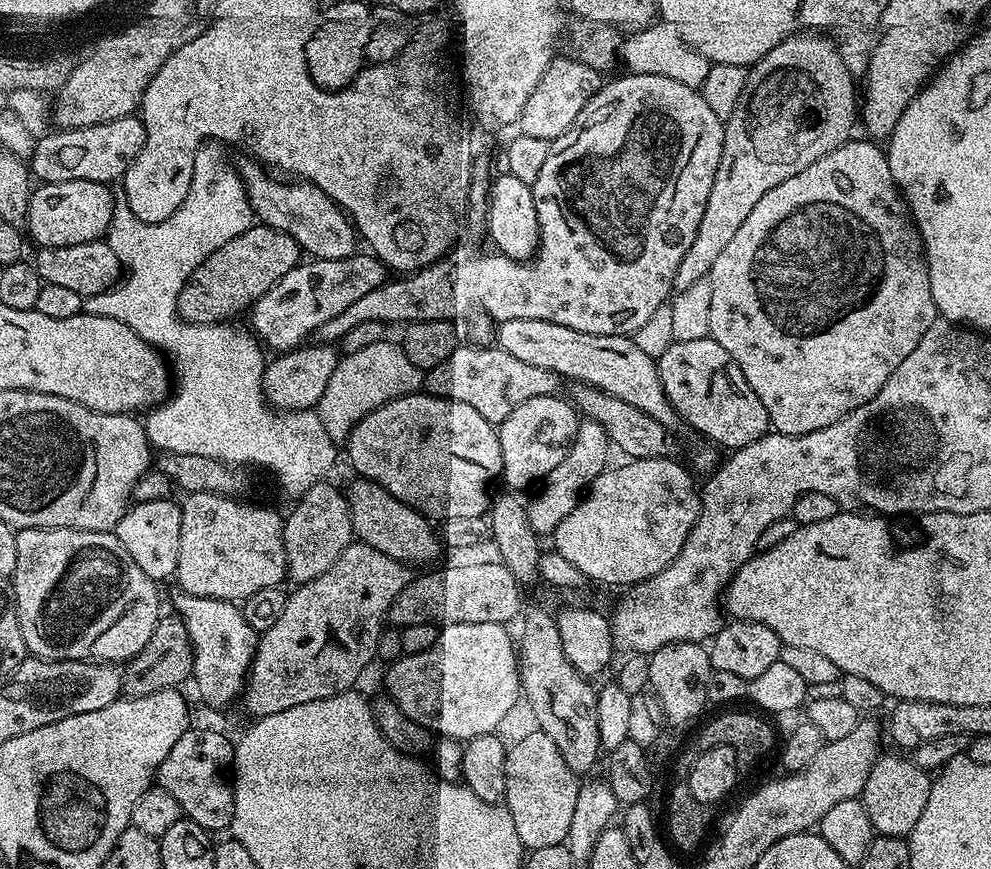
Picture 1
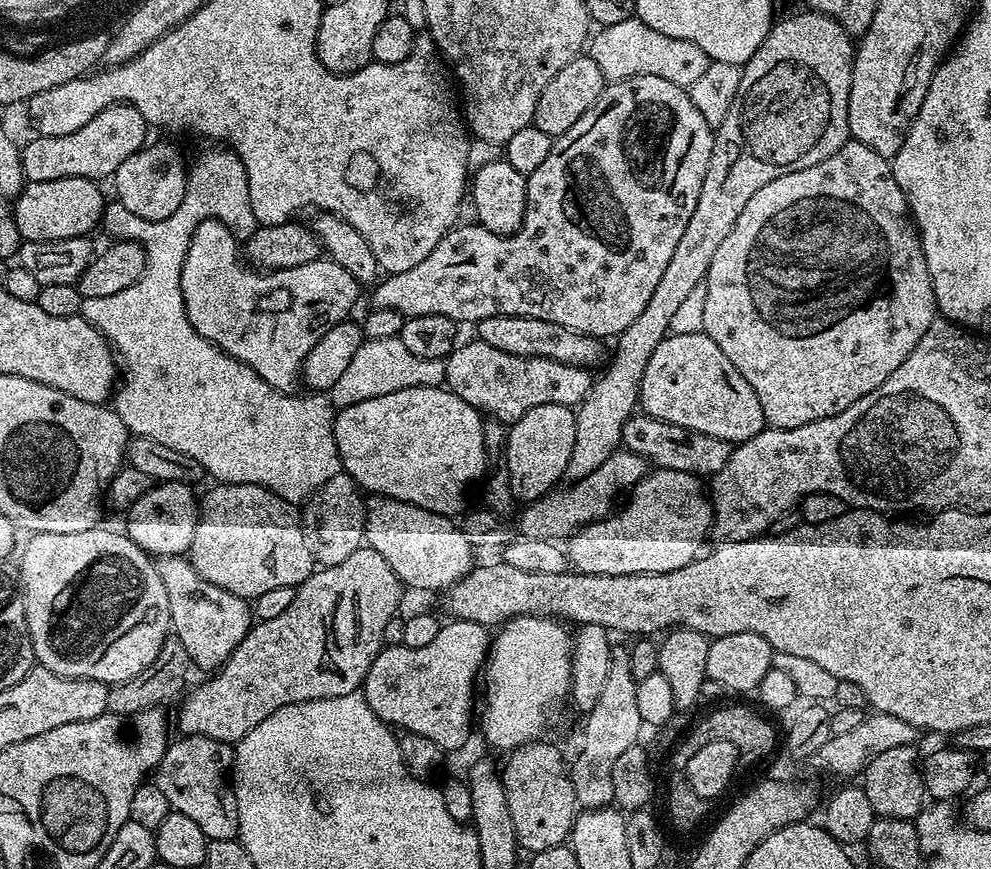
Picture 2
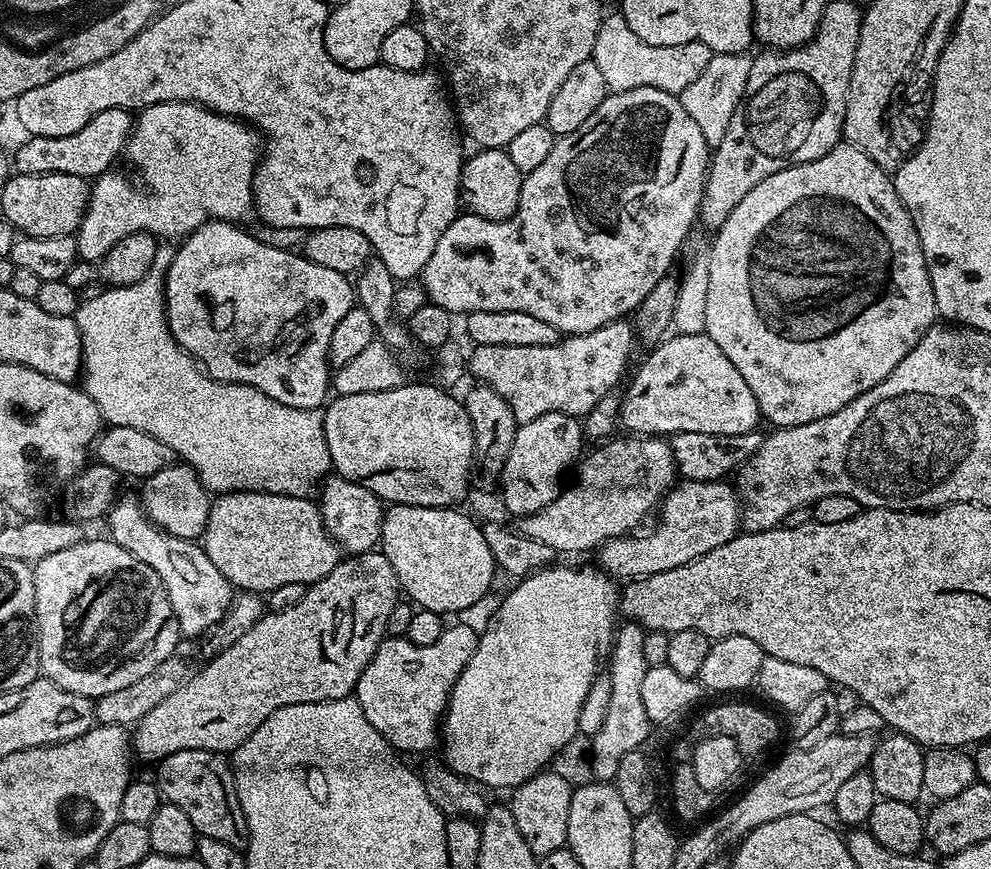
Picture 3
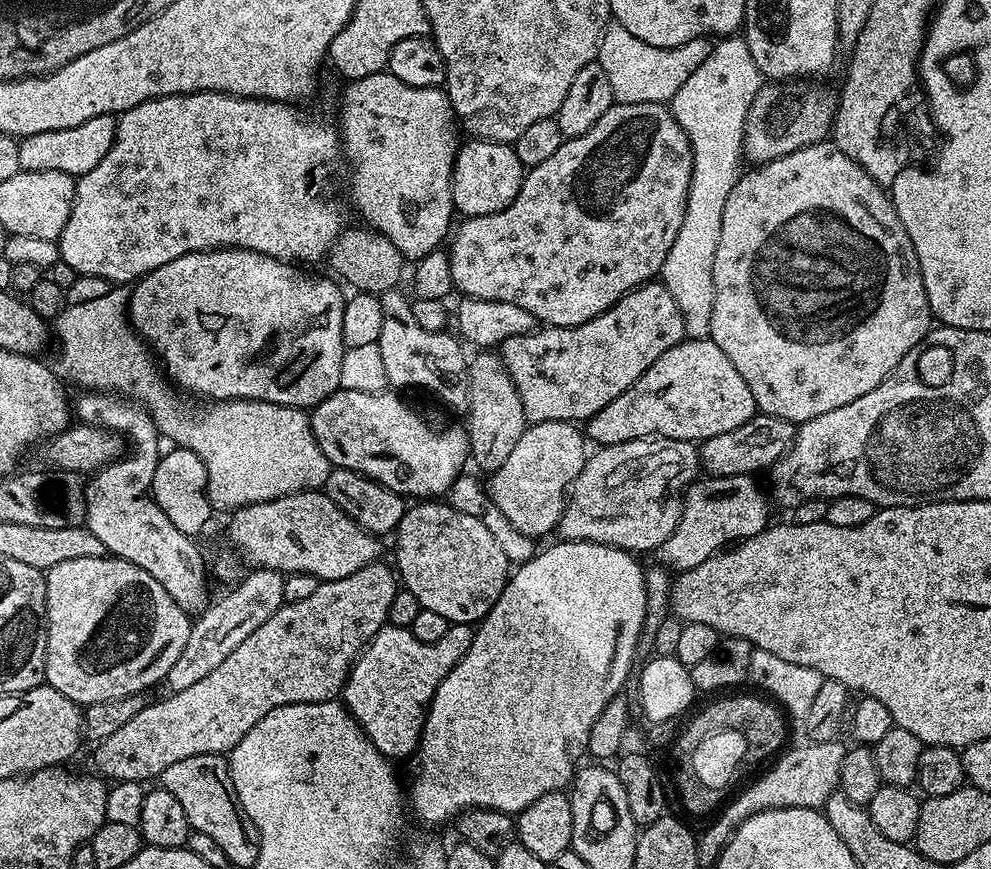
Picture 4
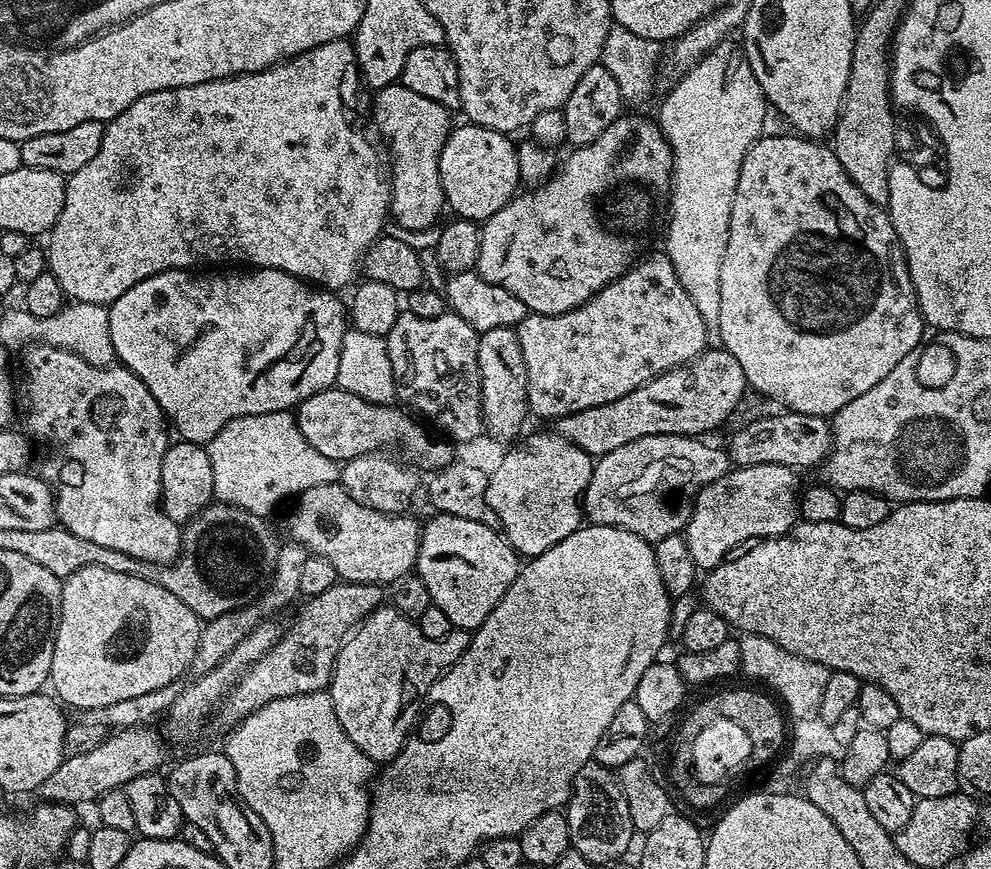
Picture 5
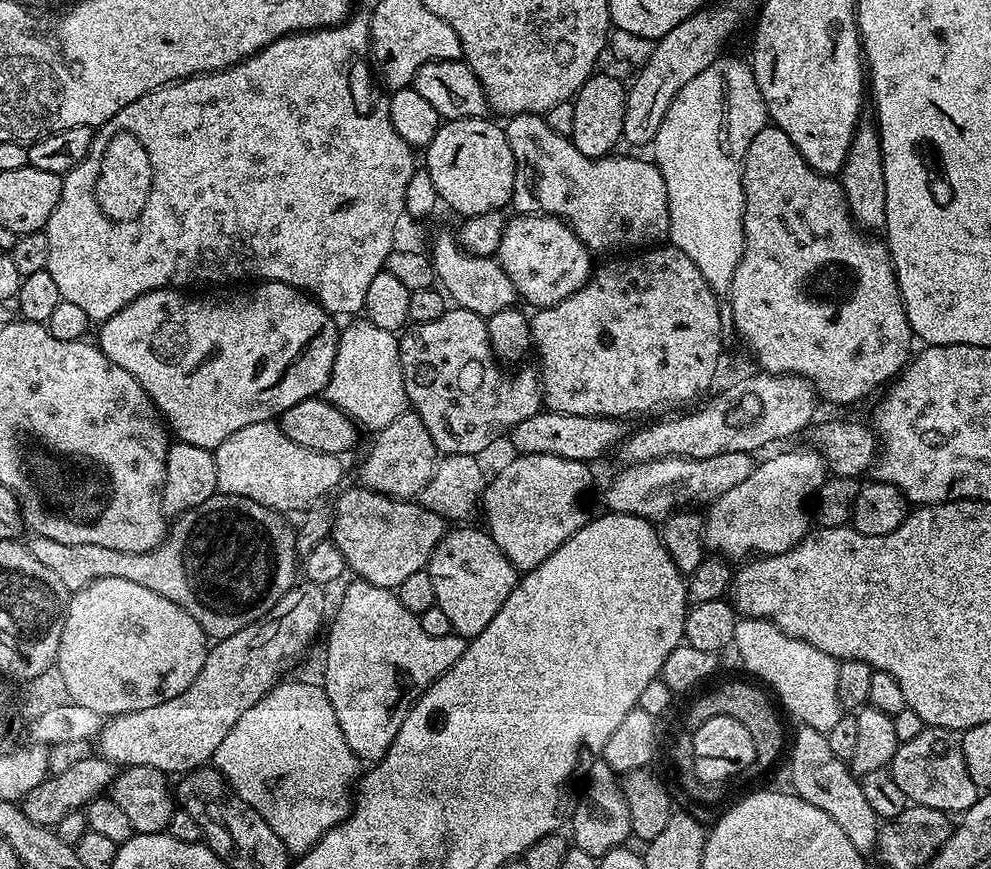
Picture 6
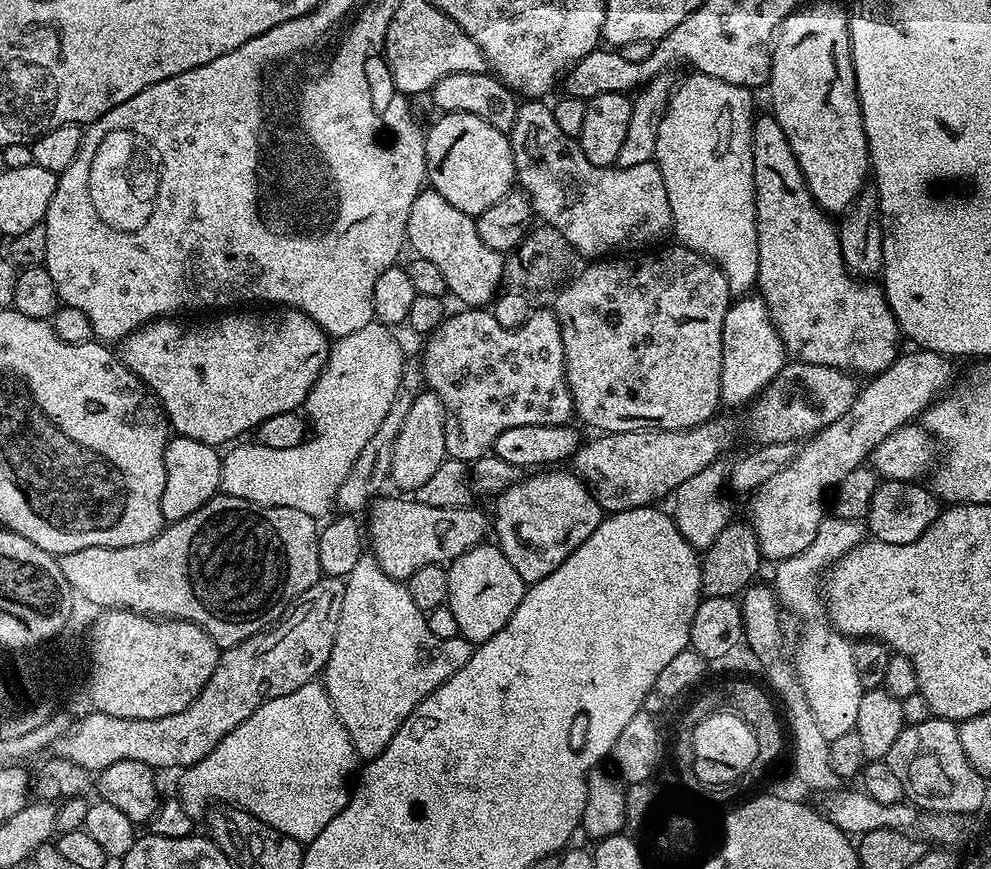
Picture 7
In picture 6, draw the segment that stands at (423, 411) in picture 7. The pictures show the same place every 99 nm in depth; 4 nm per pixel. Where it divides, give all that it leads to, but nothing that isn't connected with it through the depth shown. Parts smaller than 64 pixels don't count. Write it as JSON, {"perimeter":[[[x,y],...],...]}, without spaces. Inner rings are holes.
{"perimeter":[[[411,410],[403,412],[390,426],[375,433],[372,449],[360,464],[359,483],[383,496],[393,496],[395,500],[412,500],[429,482],[438,461],[438,453],[430,438],[430,430],[422,426],[422,418]]]}

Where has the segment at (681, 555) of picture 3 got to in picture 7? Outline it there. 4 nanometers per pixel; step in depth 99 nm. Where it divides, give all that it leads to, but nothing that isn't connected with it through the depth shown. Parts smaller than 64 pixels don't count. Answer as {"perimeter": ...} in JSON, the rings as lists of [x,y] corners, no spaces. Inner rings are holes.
{"perimeter":[[[911,351],[905,356],[897,355],[886,370],[875,373],[869,379],[872,381],[857,391],[854,402],[840,418],[805,439],[795,449],[792,461],[756,488],[749,499],[753,500],[748,504],[746,520],[756,533],[760,555],[765,561],[779,562],[802,554],[818,534],[818,526],[826,515],[826,497],[836,483],[846,478],[850,470],[861,467],[878,442],[915,421],[937,399],[939,388],[949,383],[949,357],[939,356],[937,352]]]}

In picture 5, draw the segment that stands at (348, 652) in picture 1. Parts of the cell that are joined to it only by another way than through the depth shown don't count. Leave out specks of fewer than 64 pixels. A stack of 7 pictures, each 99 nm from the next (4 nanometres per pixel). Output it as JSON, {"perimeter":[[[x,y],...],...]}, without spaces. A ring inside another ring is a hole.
{"perimeter":[[[337,582],[326,590],[326,594],[318,594],[303,601],[304,609],[292,620],[289,628],[283,629],[280,640],[275,644],[258,662],[254,662],[240,676],[232,691],[221,700],[214,719],[224,727],[231,730],[240,721],[245,720],[254,710],[266,706],[266,702],[274,702],[278,698],[297,696],[298,694],[310,694],[311,692],[322,692],[327,689],[332,680],[334,662],[338,658],[340,645],[346,637],[364,620],[370,613],[376,611],[382,604],[382,588],[378,584],[350,584]],[[152,726],[121,728],[105,735],[104,741],[94,746],[94,750],[68,756],[58,766],[58,770],[54,770],[54,774],[50,774],[46,782],[42,782],[38,789],[39,795],[44,795],[41,797],[45,801],[54,804],[77,806],[76,804],[84,804],[87,800],[95,802],[102,794],[115,788],[124,788],[142,774],[163,769],[165,737],[160,737],[154,729]]]}

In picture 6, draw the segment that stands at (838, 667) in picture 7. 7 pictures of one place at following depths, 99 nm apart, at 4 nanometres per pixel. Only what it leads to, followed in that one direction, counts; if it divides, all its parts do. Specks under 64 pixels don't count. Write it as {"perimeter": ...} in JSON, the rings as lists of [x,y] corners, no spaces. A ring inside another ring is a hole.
{"perimeter":[[[753,616],[737,619],[732,644],[749,672],[747,675],[763,681],[782,708],[784,703],[783,711],[797,716],[803,727],[826,734],[830,726],[838,722],[842,709],[838,698],[838,662],[833,656],[818,650],[810,642],[788,636],[771,620],[758,620]]]}

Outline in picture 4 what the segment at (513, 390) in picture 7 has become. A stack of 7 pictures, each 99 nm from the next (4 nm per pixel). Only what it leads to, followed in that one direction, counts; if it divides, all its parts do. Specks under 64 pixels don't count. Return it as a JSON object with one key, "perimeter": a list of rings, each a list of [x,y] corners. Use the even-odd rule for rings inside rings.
{"perimeter":[[[400,290],[381,292],[379,298],[385,320],[376,344],[382,350],[382,363],[389,385],[396,390],[425,388],[433,392],[442,403],[460,410],[467,409],[468,360],[464,356],[465,345],[451,331],[422,330],[422,326],[418,326],[414,319],[412,300],[404,297]]]}

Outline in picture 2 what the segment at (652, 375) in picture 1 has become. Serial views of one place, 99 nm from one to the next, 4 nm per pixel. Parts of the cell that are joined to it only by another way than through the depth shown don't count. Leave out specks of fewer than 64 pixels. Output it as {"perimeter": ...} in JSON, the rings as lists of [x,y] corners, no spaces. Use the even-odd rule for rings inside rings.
{"perimeter":[[[495,316],[479,321],[475,325],[475,335],[486,346],[494,346],[494,350],[502,350],[511,356],[529,356],[530,358],[550,358],[554,362],[566,362],[570,366],[578,366],[589,370],[606,356],[599,339],[581,332],[570,330],[566,326],[558,326],[554,322],[542,322],[538,318],[525,316]]]}

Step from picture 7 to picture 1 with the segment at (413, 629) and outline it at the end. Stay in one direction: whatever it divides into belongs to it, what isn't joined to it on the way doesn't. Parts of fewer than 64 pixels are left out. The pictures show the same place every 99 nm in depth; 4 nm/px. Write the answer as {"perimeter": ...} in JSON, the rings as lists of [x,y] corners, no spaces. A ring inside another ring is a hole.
{"perimeter":[[[494,622],[443,625],[430,650],[422,650],[422,654],[403,655],[391,661],[389,668],[392,669],[384,680],[388,687],[387,699],[393,700],[408,720],[437,737],[448,736],[452,740],[466,742],[470,738],[478,738],[478,734],[496,732],[499,724],[507,718],[508,711],[522,700],[518,648],[513,633],[511,636],[508,631],[505,625]]]}

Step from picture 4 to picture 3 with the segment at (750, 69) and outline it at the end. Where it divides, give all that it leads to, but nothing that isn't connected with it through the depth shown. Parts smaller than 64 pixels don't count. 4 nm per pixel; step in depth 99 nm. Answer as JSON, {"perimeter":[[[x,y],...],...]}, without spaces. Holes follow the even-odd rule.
{"perimeter":[[[717,52],[710,58],[710,62],[684,92],[679,93],[682,106],[686,106],[686,114],[694,118],[696,125],[702,129],[702,138],[706,138],[709,146],[715,146],[726,138],[726,126],[730,126],[730,118],[734,118],[734,110],[738,110],[741,100],[744,99],[746,82],[750,78],[750,66],[753,57],[743,52],[726,54]]]}

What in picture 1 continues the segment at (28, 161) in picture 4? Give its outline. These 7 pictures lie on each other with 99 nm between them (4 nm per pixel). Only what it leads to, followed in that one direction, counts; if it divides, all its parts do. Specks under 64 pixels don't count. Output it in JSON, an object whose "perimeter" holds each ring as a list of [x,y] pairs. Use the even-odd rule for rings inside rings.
{"perimeter":[[[136,114],[114,118],[98,126],[48,130],[32,145],[30,172],[40,184],[85,180],[111,185],[112,180],[119,181],[123,177],[145,142],[144,121]]]}

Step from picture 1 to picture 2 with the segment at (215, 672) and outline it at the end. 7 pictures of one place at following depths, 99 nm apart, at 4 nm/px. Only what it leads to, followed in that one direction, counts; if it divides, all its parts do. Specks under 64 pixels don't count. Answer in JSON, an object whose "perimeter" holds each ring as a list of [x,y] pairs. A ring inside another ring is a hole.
{"perimeter":[[[166,556],[155,561],[162,586],[166,586],[166,598],[170,598],[171,631],[175,639],[186,646],[186,654],[193,665],[218,670],[230,658],[230,654],[246,638],[252,629],[254,617],[249,601],[241,596],[214,586],[194,570],[192,561],[184,556]]]}

